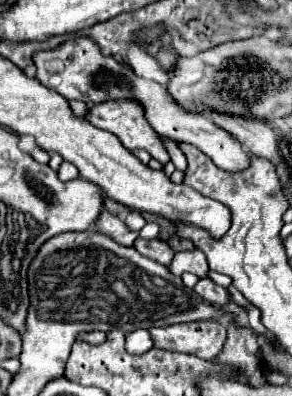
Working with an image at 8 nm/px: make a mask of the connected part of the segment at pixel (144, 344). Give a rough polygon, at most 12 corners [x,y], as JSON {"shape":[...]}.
{"shape":[[148,331],[126,335],[126,351],[130,355],[144,355],[152,349]]}

